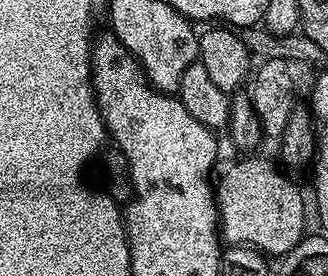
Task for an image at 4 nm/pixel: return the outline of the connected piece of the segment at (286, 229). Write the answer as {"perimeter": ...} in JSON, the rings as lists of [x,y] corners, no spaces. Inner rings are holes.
{"perimeter":[[[242,159],[228,164],[216,179],[214,192],[220,211],[221,236],[227,244],[251,245],[280,259],[304,240],[304,197],[299,187],[270,162]]]}

